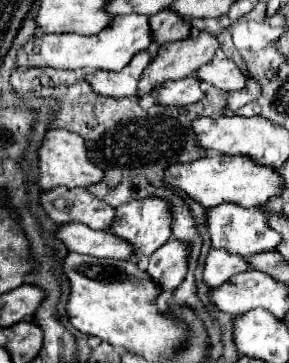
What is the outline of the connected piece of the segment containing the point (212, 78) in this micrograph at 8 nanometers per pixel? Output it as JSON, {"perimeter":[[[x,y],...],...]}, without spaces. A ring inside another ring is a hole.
{"perimeter":[[[216,56],[212,62],[198,68],[196,78],[226,92],[244,90],[244,84],[246,84],[246,76],[240,72],[240,68],[232,60],[222,56]]]}

